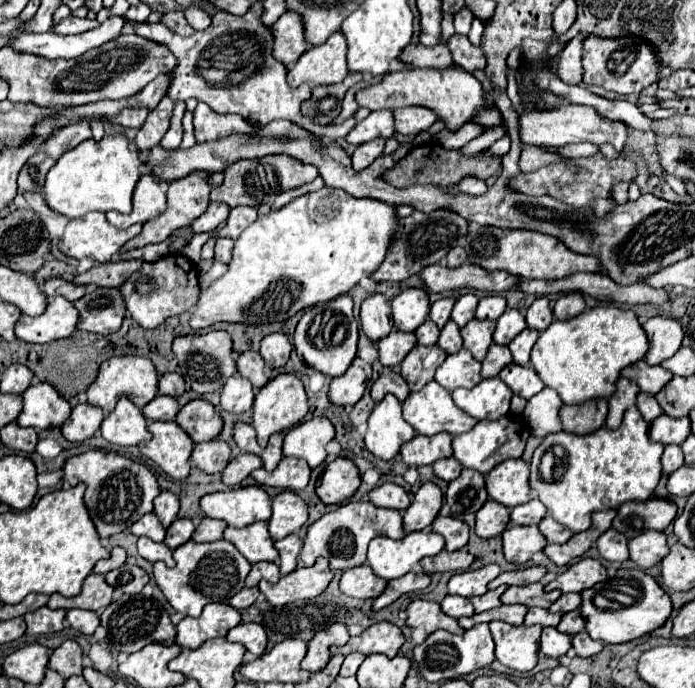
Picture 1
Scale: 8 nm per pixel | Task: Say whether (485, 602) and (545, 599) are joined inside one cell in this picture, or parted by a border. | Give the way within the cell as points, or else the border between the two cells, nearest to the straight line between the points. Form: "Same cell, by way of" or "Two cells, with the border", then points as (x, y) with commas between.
Two cells, with the border (502, 604), (500, 598), (501, 595), (508, 589), (508, 586)

